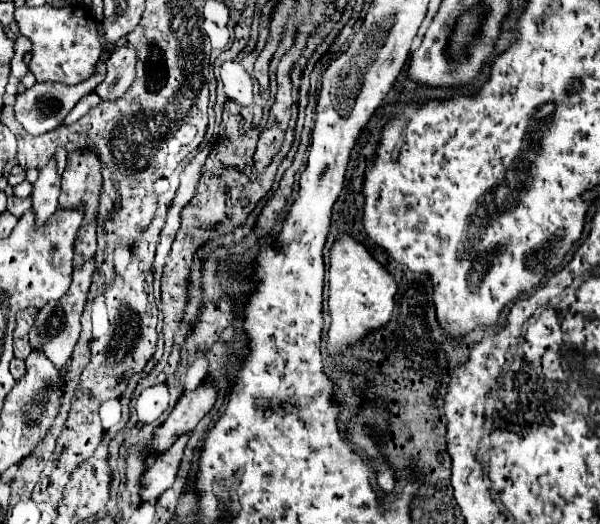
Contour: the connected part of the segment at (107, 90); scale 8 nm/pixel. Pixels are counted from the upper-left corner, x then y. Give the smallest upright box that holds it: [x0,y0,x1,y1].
[97,46,137,100]

